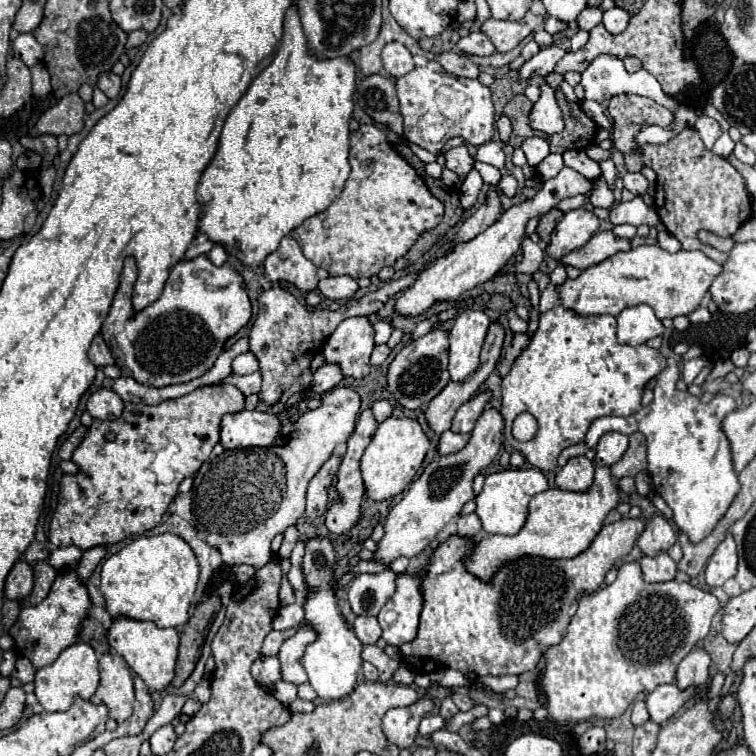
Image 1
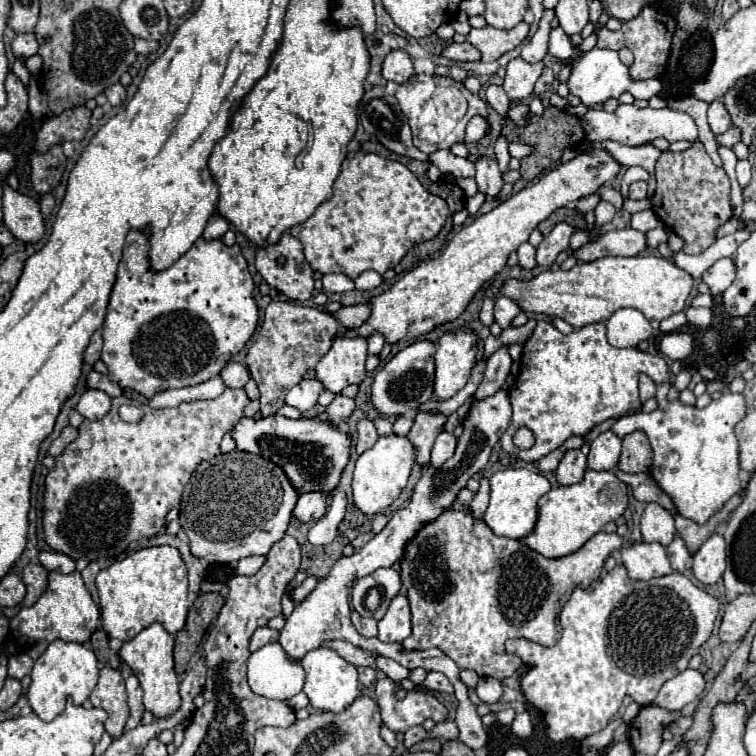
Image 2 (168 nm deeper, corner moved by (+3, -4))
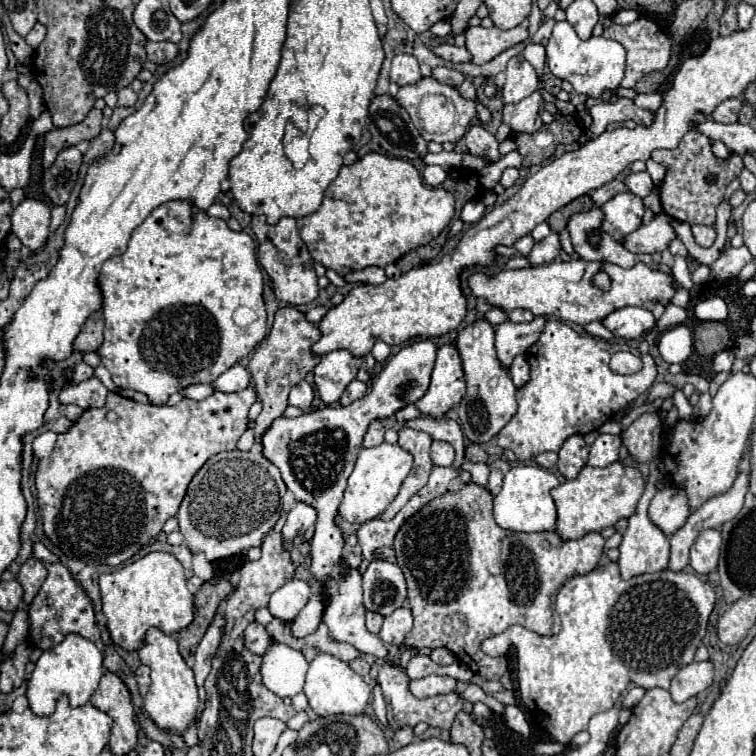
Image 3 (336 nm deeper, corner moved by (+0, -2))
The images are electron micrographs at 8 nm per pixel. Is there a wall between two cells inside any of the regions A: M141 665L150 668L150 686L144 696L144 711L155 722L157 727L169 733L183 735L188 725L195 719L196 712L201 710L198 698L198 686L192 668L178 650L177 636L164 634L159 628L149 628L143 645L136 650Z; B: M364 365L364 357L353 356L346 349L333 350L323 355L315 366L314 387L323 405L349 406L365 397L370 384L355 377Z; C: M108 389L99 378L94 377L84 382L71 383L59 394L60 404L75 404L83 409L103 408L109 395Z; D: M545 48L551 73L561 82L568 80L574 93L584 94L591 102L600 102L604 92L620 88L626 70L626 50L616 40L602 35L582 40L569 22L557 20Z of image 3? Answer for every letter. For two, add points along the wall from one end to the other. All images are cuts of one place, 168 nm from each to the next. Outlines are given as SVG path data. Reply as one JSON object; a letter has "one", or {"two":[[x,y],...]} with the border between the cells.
{"A":"one","B":{"two":[[355,379],[344,389],[337,403]]},"C":"one","D":"one"}

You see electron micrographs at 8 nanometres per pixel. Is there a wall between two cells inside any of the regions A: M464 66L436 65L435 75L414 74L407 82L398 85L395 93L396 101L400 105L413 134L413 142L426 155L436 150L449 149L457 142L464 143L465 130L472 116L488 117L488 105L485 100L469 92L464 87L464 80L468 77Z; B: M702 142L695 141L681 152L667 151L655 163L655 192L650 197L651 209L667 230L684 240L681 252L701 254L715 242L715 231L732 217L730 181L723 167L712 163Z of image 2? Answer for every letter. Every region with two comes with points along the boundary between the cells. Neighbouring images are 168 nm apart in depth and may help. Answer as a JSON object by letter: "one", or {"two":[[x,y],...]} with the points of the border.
{"A":{"two":[[435,75],[448,77],[462,83]]},"B":"one"}

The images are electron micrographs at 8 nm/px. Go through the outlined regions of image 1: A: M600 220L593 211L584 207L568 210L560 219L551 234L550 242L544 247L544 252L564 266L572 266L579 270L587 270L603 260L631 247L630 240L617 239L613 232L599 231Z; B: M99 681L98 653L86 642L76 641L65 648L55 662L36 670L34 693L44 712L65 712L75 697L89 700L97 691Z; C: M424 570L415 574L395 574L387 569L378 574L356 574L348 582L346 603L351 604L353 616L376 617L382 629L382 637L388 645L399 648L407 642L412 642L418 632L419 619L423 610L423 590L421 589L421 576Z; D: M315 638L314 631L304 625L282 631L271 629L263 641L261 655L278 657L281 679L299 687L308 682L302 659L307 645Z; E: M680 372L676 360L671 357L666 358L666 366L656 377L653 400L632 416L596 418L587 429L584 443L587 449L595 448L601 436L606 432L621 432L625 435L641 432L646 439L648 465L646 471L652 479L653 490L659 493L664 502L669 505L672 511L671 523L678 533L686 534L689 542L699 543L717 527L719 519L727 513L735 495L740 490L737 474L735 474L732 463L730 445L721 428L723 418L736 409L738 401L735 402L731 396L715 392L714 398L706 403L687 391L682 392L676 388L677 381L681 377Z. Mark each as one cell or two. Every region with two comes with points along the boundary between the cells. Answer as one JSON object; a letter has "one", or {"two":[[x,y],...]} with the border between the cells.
{"A":{"two":[[598,231],[583,245],[565,253],[558,260]]},"B":"one","C":{"two":[[396,574],[394,591],[375,616]]},"D":{"two":[[297,628],[280,646],[278,656]]},"E":"one"}

